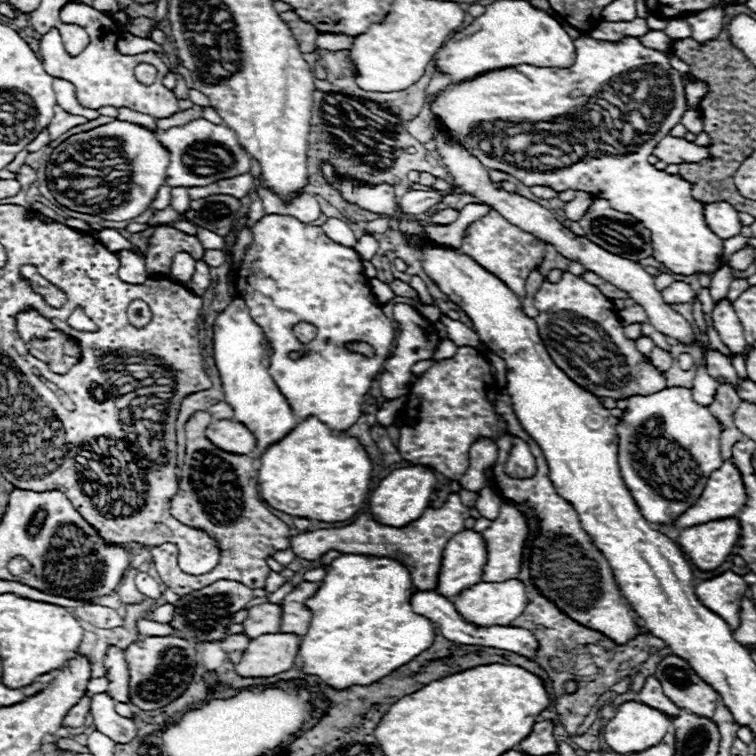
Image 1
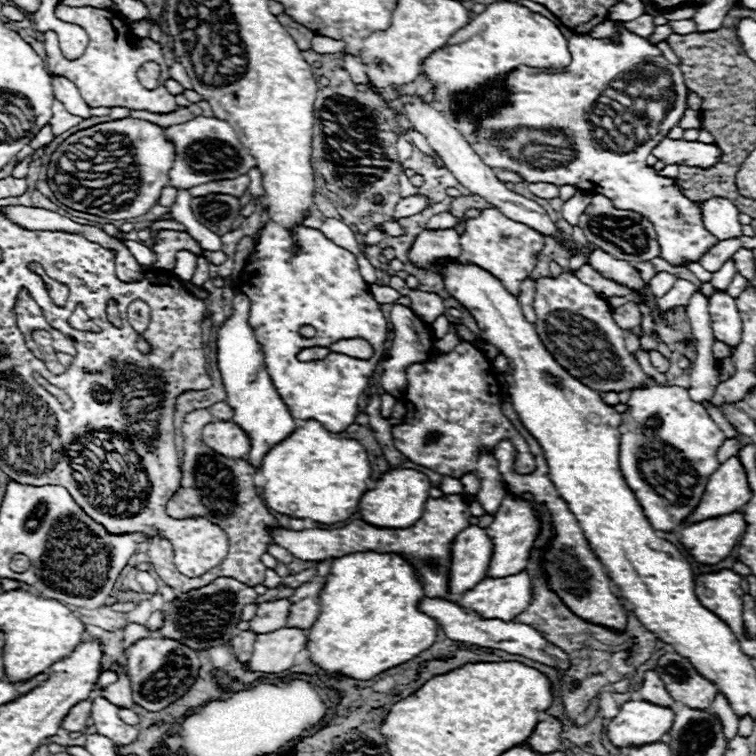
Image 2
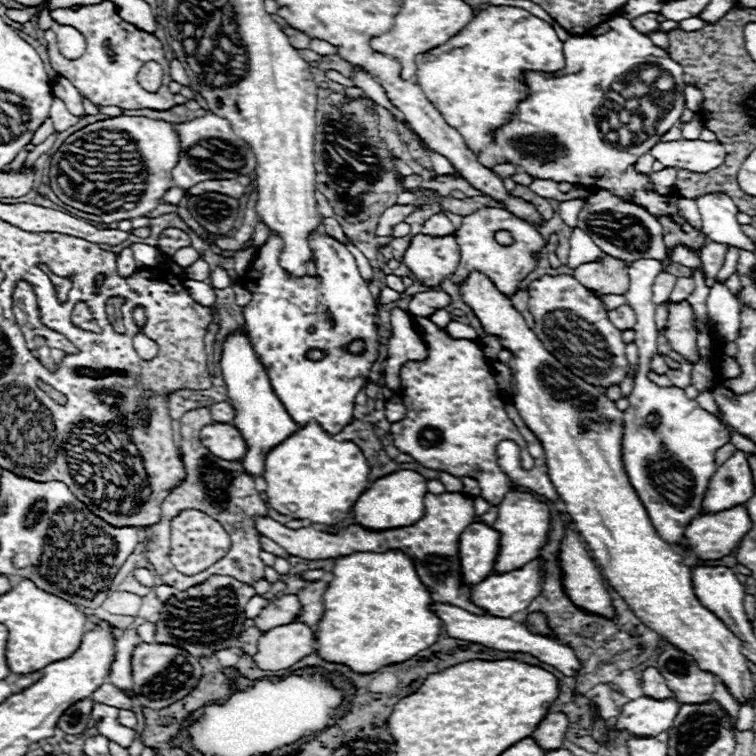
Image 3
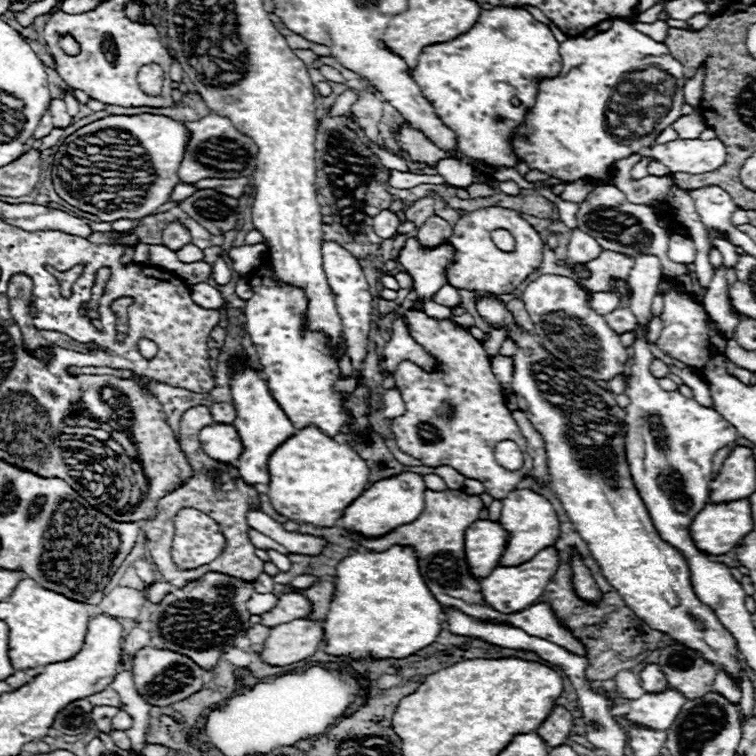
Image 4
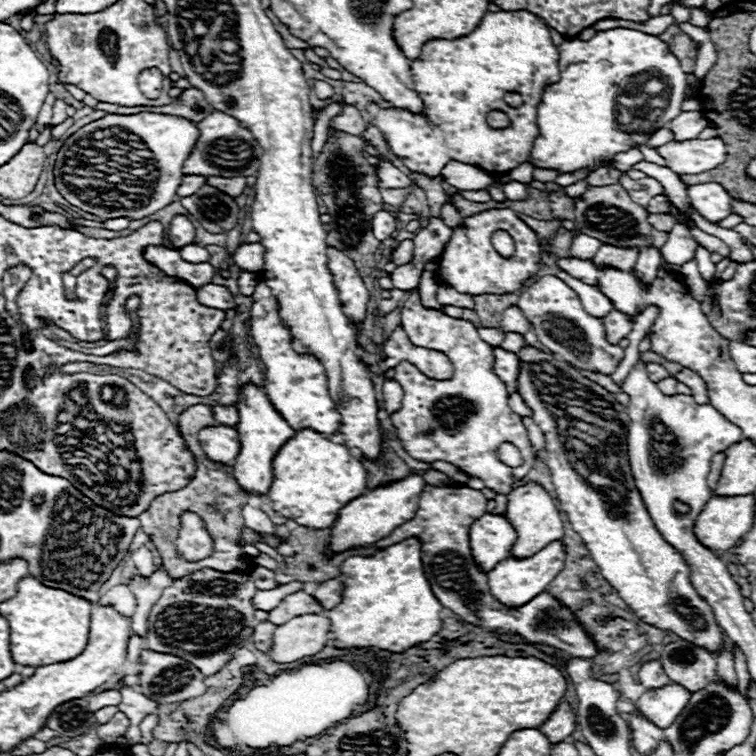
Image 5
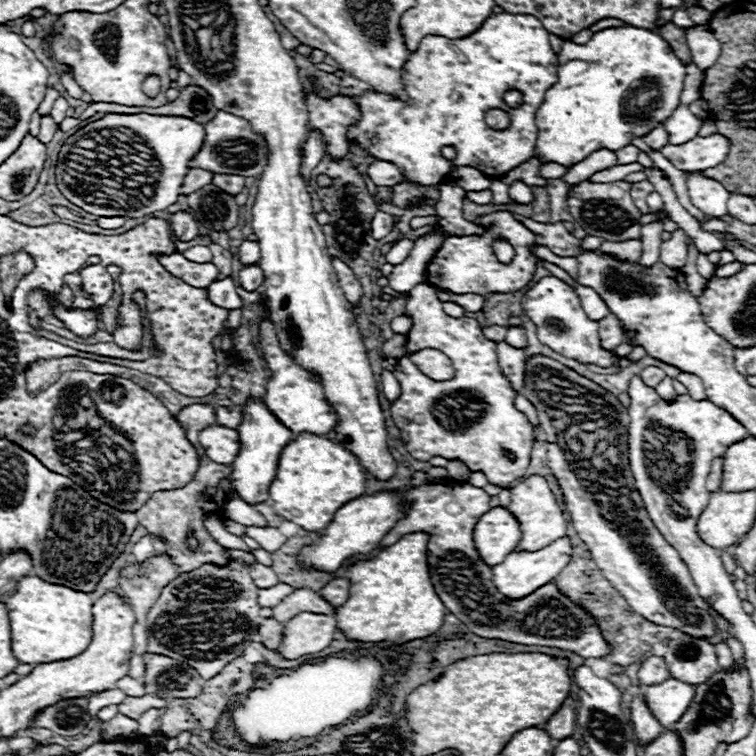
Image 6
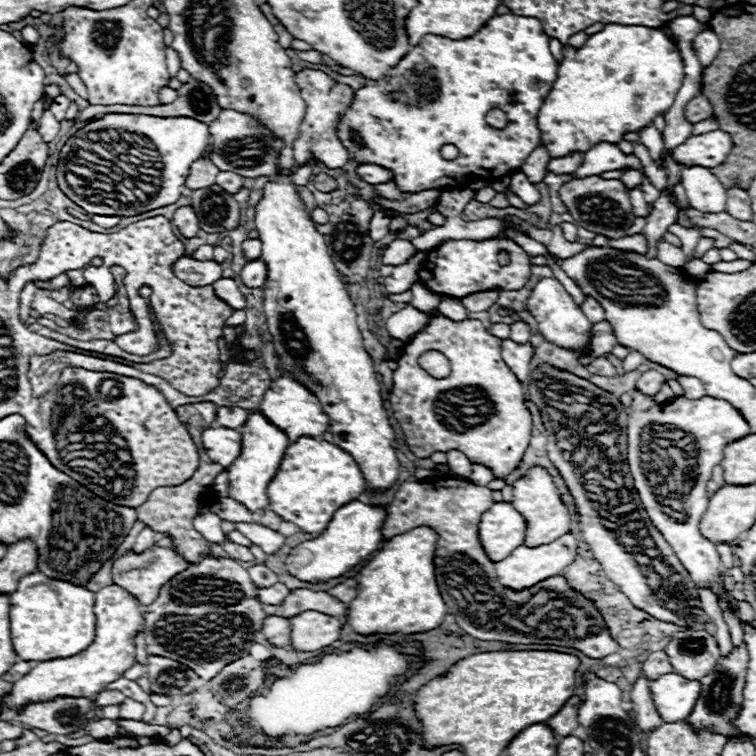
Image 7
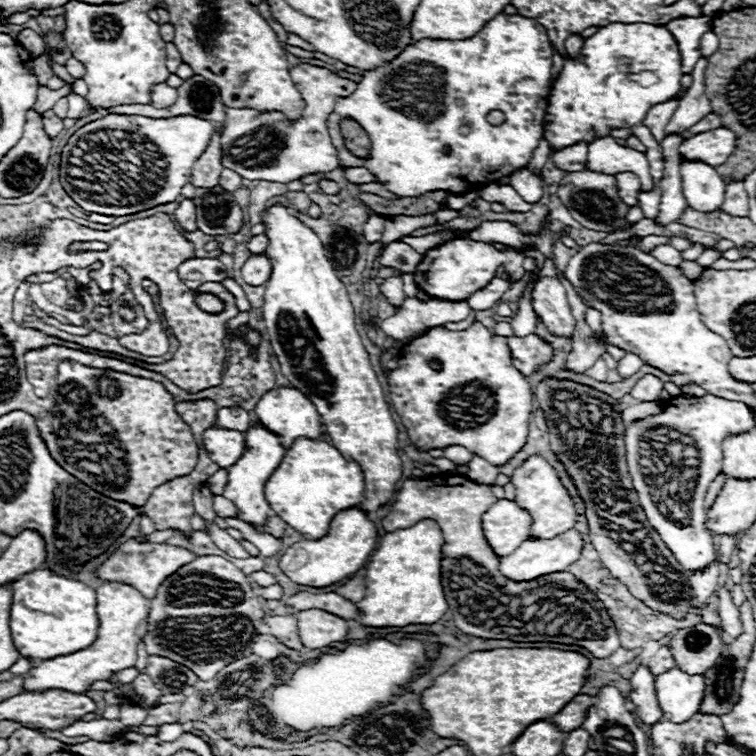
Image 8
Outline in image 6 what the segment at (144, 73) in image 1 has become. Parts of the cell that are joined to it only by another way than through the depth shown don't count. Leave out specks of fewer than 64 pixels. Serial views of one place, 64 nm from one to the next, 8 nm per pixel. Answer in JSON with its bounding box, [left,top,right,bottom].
[142,76,160,98]

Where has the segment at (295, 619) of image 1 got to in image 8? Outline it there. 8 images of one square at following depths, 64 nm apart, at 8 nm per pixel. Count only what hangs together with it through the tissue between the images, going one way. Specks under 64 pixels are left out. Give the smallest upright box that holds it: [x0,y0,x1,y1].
[336,576,364,602]

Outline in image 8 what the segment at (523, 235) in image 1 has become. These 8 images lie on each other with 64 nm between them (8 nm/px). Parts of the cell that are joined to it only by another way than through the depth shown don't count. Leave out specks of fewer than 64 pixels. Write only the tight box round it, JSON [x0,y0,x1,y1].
[414,238,526,302]

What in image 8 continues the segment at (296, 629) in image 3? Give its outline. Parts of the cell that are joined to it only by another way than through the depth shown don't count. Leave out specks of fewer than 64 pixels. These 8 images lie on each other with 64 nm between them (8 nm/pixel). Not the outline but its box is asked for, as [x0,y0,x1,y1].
[296,610,346,648]

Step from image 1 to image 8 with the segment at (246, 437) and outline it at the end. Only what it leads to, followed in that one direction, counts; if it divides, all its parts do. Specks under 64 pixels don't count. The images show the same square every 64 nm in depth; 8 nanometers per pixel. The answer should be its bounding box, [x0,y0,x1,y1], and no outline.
[204,428,244,466]

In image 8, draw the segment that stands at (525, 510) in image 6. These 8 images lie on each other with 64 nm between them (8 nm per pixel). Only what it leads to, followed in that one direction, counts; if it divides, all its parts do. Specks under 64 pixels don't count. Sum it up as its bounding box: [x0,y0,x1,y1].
[512,456,576,538]

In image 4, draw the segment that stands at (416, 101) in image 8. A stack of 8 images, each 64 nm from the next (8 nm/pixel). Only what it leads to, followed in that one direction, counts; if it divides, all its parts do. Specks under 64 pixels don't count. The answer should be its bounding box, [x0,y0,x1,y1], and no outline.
[398,6,562,166]

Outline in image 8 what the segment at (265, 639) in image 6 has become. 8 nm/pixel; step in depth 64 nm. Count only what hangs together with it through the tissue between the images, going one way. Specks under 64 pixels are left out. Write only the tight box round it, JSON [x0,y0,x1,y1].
[266,616,304,650]

